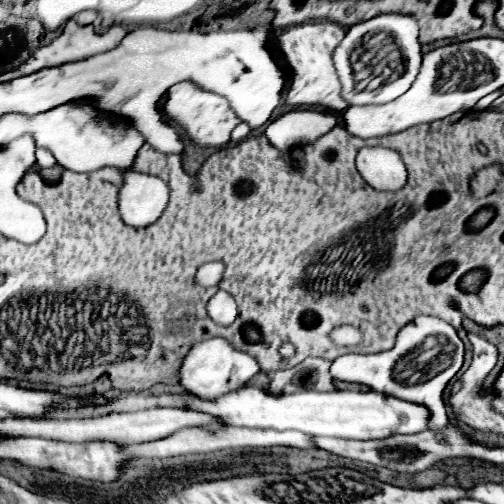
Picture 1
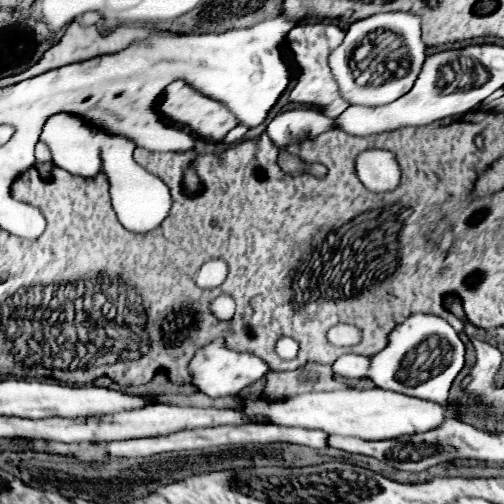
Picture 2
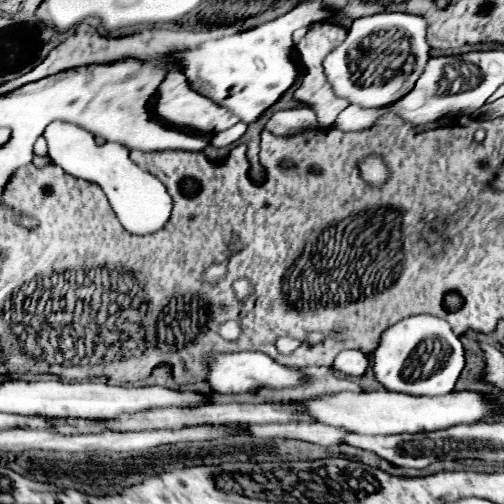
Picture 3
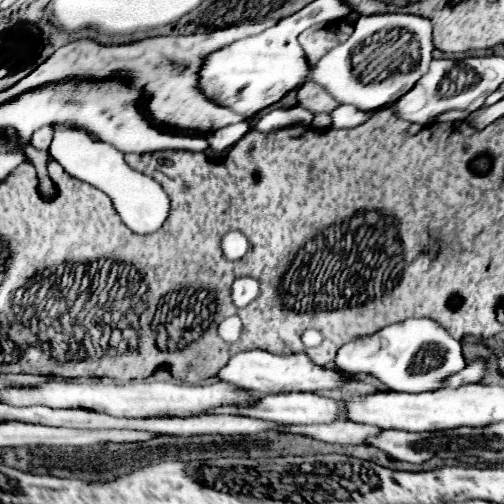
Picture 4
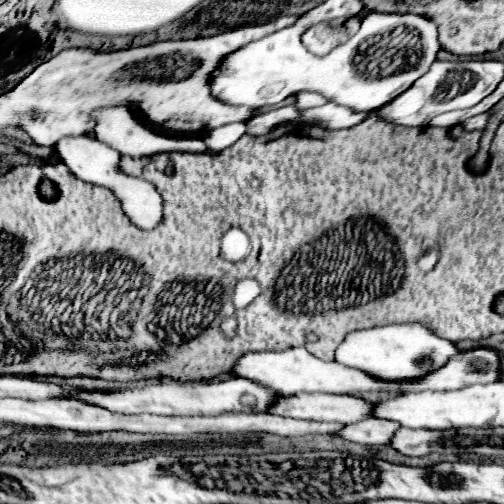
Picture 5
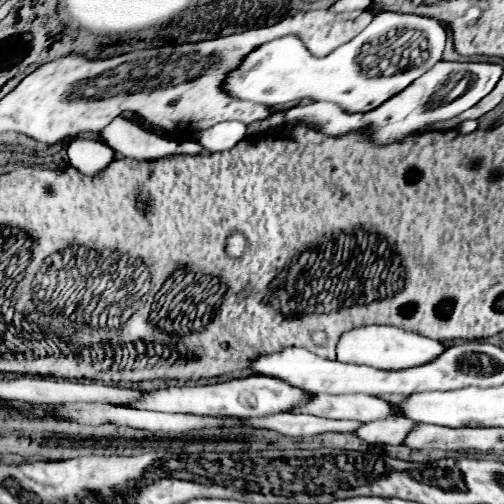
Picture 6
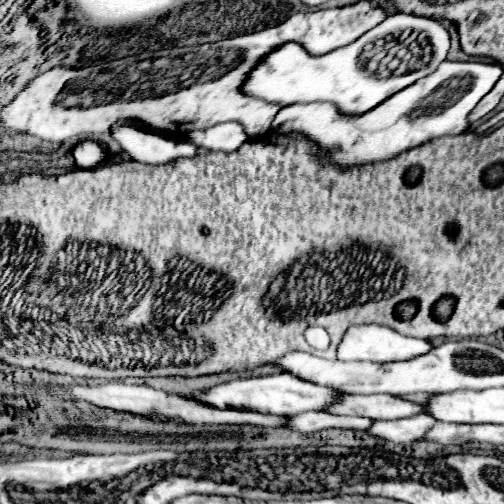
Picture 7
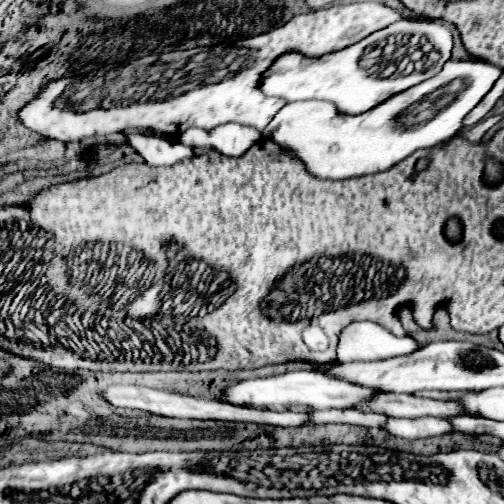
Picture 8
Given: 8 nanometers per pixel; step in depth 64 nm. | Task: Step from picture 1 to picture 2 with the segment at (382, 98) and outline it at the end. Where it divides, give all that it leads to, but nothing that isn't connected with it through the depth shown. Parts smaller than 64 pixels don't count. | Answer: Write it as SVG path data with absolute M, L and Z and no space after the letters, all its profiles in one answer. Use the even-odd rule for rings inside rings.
M384 12L354 22L348 28L342 46L328 58L340 94L350 104L360 106L382 106L404 96L414 86L426 58L426 44L420 34L420 18L408 12ZM360 48L372 50L366 64L354 62L354 52Z

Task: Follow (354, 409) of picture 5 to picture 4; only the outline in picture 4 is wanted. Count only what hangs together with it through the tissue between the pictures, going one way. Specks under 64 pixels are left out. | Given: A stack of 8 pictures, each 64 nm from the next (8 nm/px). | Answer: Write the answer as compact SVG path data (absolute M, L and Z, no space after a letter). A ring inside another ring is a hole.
M292 392L292 394L276 394L276 396L266 396L258 406L250 408L216 408L210 414L242 414L242 416L252 416L252 418L262 418L262 420L276 420L282 424L330 424L338 420L348 420L346 418L346 404L340 400L316 396L316 394L304 394L304 392Z

